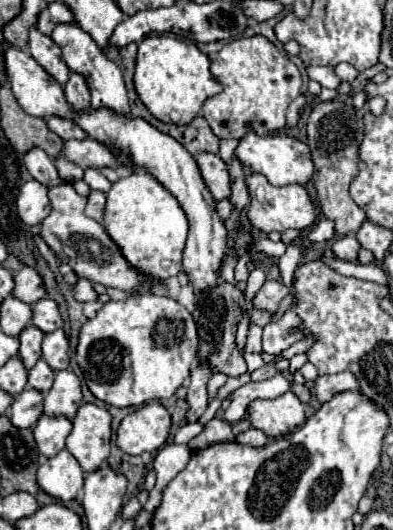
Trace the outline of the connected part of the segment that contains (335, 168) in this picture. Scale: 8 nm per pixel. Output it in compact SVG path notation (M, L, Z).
M329 101L317 103L311 111L307 123L307 143L313 151L313 185L321 203L321 213L327 219L335 221L337 235L355 233L365 221L365 211L351 199L349 185L359 175L359 145L365 135L365 123L361 117L355 117L355 107L347 101Z

